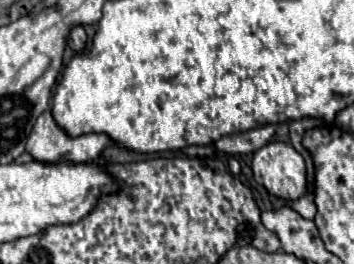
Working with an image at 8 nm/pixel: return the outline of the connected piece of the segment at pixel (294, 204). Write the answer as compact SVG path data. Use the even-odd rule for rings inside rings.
M308 193L295 201L286 201L285 204L298 212L303 218L314 220L317 208L314 203L313 193Z

